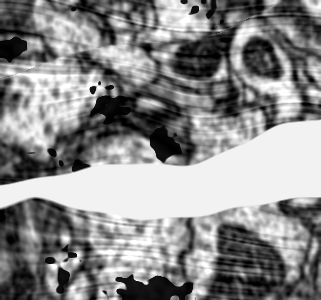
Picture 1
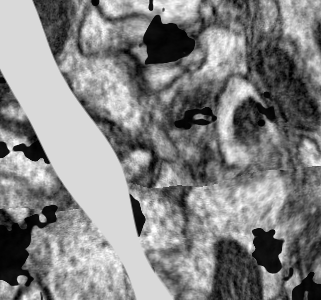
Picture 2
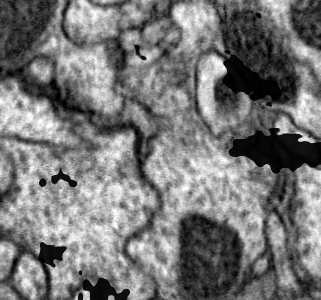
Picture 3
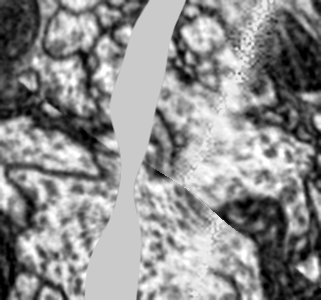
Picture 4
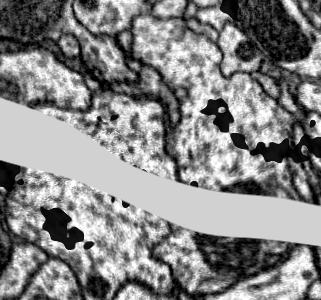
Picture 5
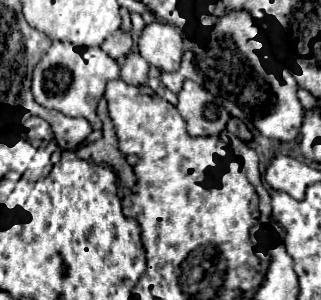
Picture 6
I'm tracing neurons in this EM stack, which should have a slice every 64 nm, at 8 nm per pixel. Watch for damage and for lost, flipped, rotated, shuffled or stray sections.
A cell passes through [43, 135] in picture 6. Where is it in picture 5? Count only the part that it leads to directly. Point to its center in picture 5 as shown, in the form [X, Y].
[69, 46]

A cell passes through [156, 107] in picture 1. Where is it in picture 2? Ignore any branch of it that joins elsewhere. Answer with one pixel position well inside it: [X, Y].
[92, 240]

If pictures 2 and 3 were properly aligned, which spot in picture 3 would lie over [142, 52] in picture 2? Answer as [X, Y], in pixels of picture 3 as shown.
[129, 37]

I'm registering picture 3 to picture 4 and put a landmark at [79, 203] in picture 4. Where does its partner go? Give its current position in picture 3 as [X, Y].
[42, 169]

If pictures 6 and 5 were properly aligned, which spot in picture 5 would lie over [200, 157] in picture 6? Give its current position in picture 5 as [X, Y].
[230, 85]

